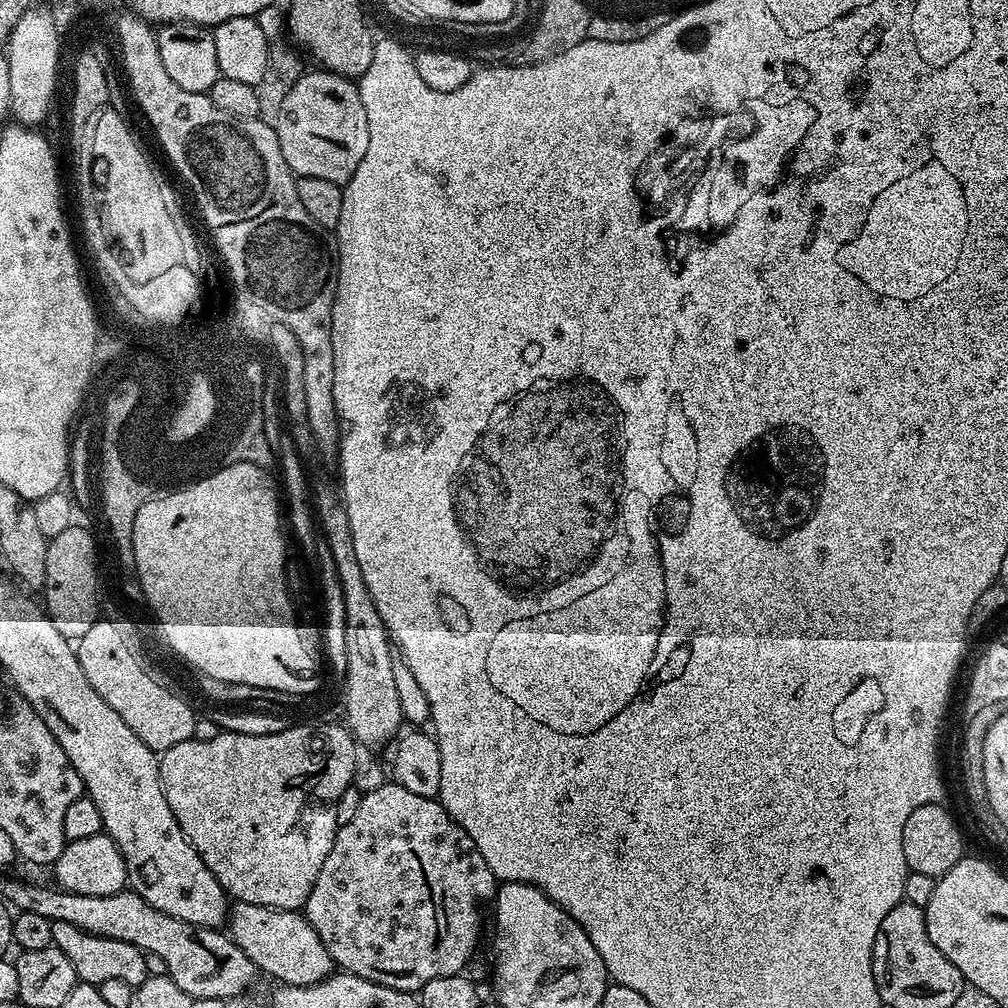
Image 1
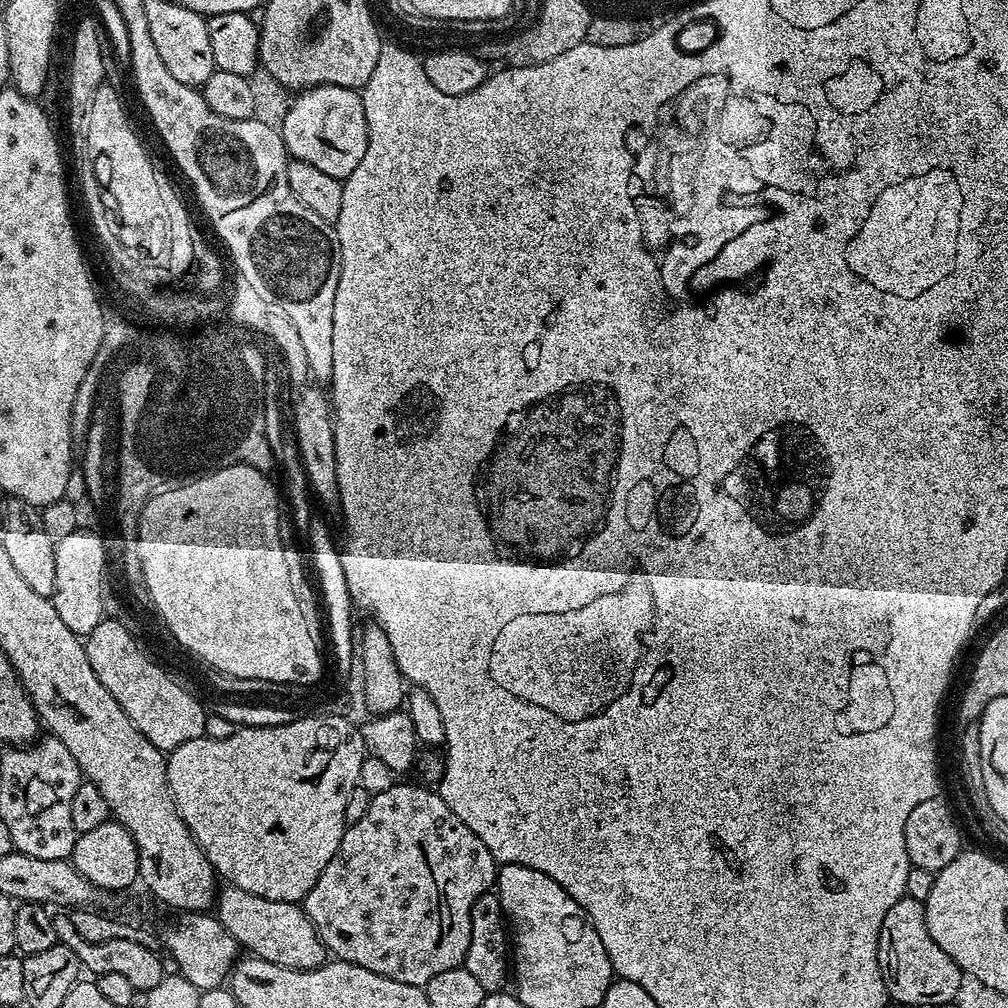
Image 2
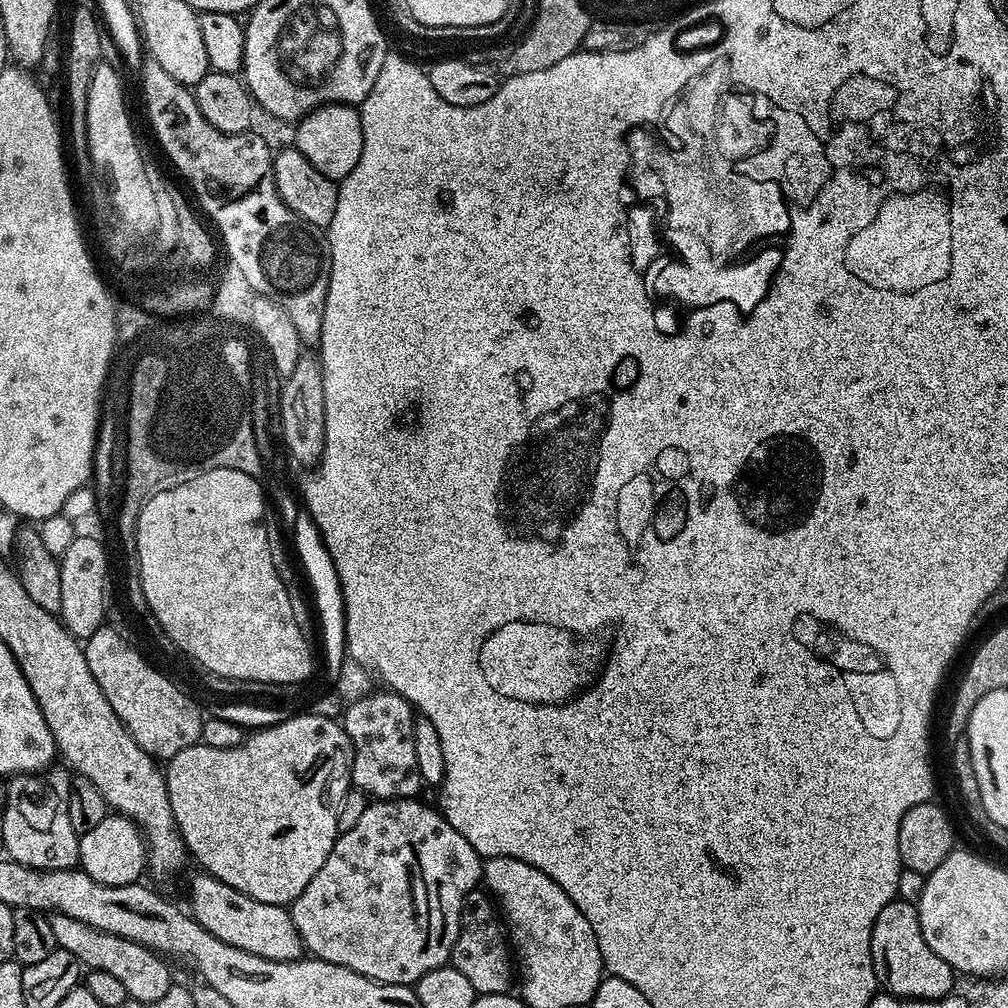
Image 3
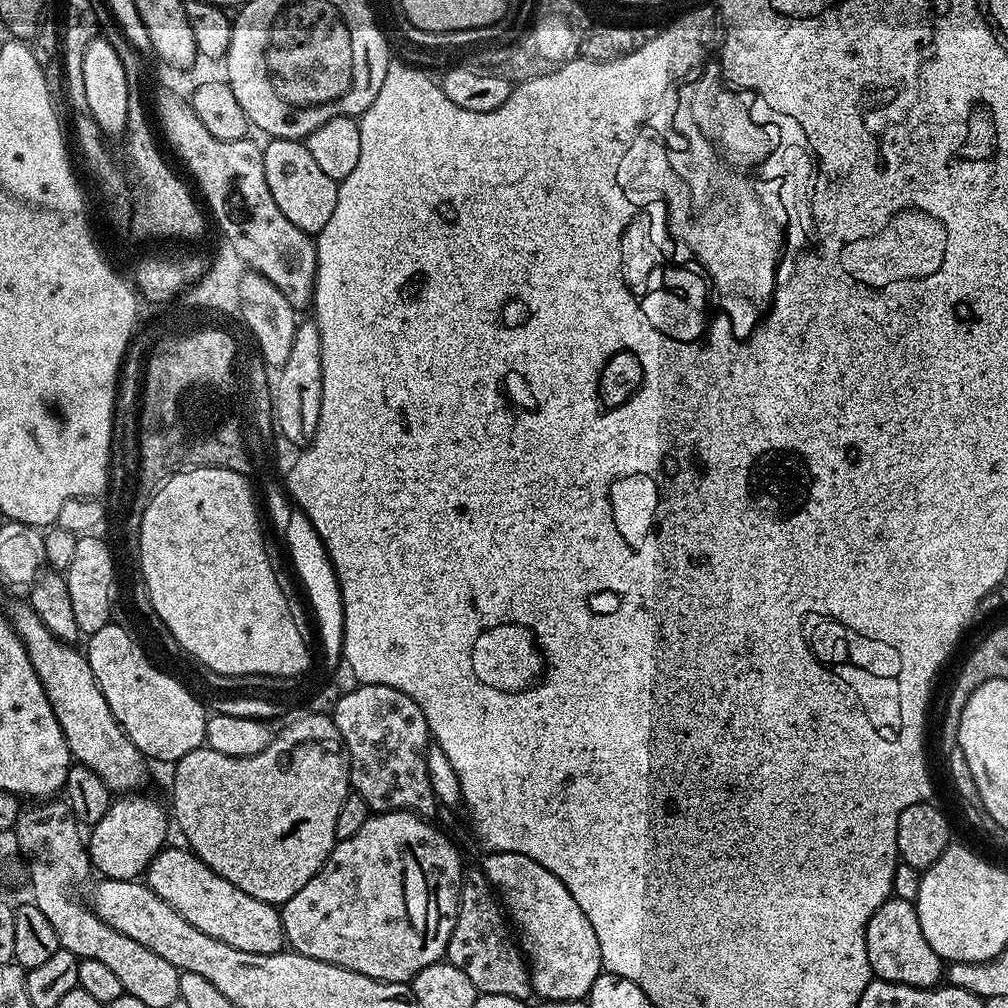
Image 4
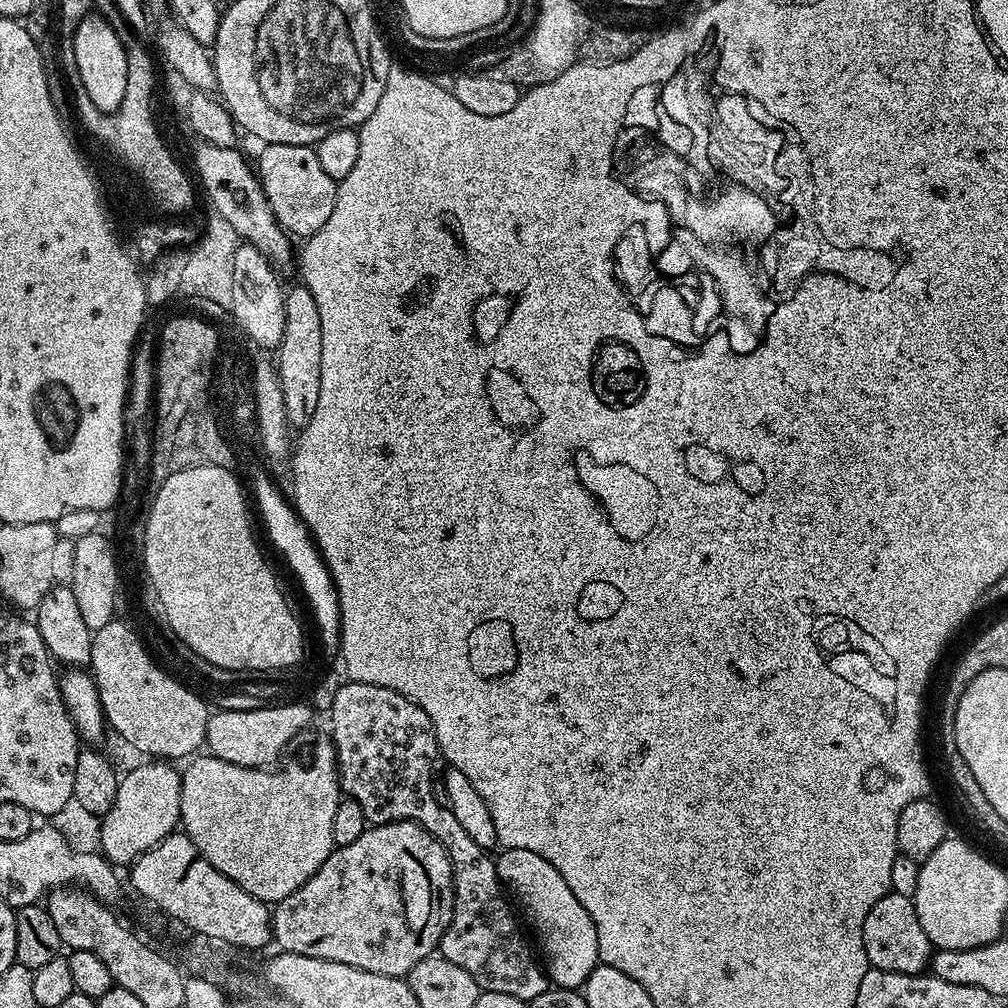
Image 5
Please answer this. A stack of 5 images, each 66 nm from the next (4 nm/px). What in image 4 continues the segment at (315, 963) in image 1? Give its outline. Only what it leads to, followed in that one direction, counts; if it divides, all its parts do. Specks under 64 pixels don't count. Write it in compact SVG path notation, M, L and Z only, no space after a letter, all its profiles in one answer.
M165 847L152 860L146 873L146 883L158 894L190 926L202 930L202 934L210 934L210 938L218 938L218 942L226 942L234 950L246 950L246 954L274 954L286 948L284 927L280 921L280 908L267 904L258 898L250 898L243 890L238 890L234 882L226 882L206 862L197 858L196 853L187 847Z

